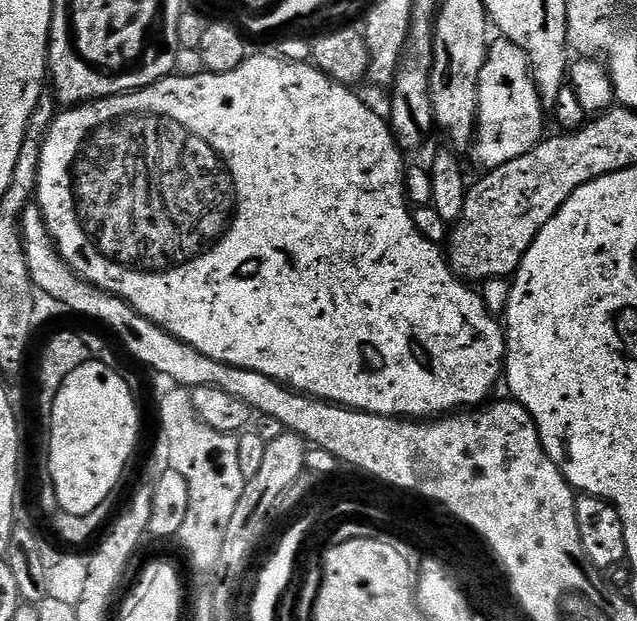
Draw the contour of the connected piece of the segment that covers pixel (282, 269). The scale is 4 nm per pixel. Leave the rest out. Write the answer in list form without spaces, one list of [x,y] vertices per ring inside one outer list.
[[[268,54],[262,56],[246,55],[245,60],[235,66],[235,70],[226,72],[200,72],[198,76],[179,76],[170,74],[165,79],[155,82],[146,88],[134,92],[124,92],[111,98],[93,100],[90,104],[79,104],[58,111],[51,122],[49,133],[41,141],[41,151],[37,153],[37,191],[35,203],[40,208],[51,234],[58,255],[62,262],[77,276],[125,300],[139,314],[143,314],[151,322],[155,322],[164,332],[170,332],[175,338],[195,346],[199,354],[207,354],[207,358],[215,358],[219,362],[227,362],[231,366],[239,366],[247,370],[255,370],[259,374],[267,374],[277,383],[292,388],[306,396],[319,400],[327,400],[331,404],[340,404],[342,408],[353,408],[356,412],[370,412],[380,416],[396,416],[422,421],[426,418],[440,418],[446,414],[456,413],[470,407],[469,396],[481,396],[496,386],[497,380],[503,376],[503,361],[505,359],[505,333],[498,317],[489,312],[476,287],[470,286],[462,277],[453,271],[446,253],[436,244],[432,244],[419,230],[413,221],[413,213],[408,196],[405,194],[405,170],[403,149],[393,137],[393,129],[389,127],[388,119],[381,116],[373,108],[368,108],[354,89],[347,84],[335,82],[327,74],[323,74],[312,63],[296,64],[290,60],[280,60]]]

